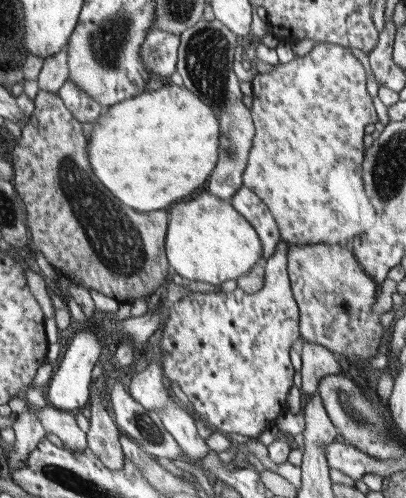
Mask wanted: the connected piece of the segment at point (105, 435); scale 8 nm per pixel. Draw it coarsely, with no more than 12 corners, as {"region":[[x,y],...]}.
{"region":[[91,382],[87,447],[108,468],[125,462],[121,431]]}

